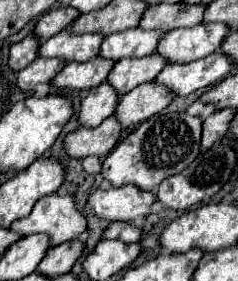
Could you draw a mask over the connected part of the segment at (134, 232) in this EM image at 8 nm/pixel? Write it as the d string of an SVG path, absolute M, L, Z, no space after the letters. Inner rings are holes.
M110 222L110 226L104 230L102 238L106 240L122 240L126 244L138 242L140 238L140 228L130 222Z

